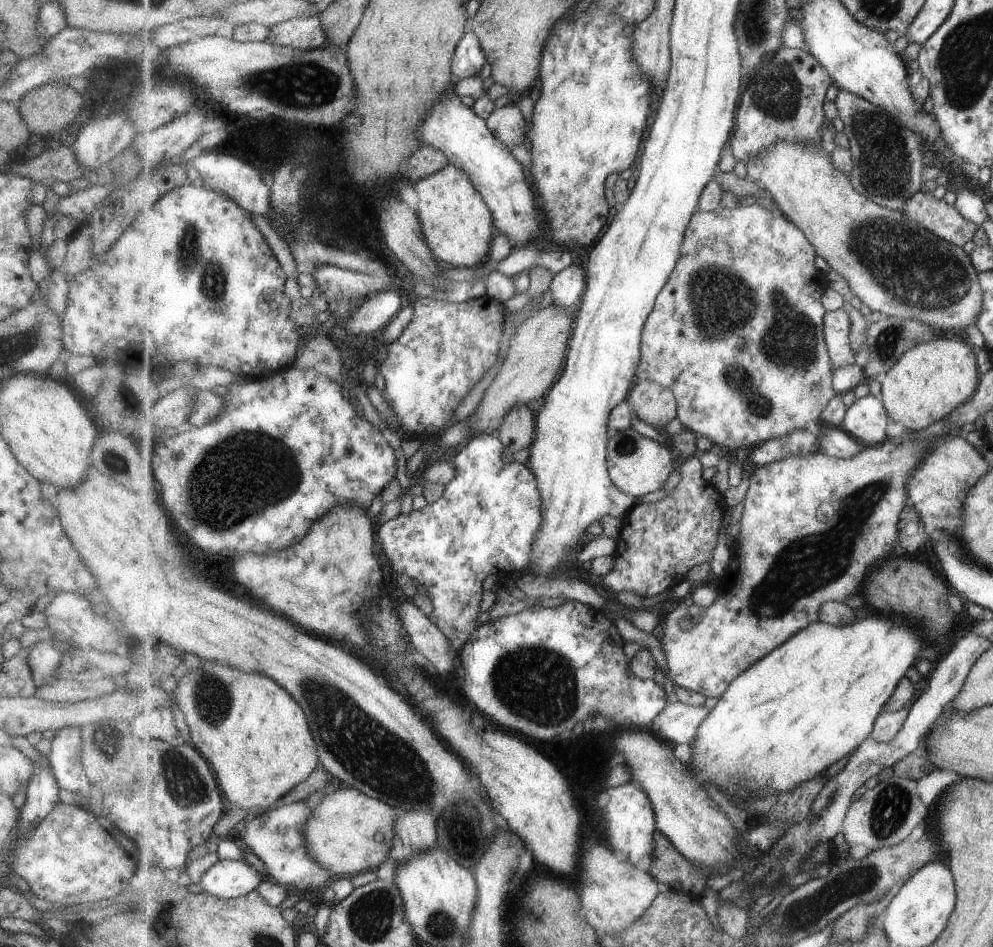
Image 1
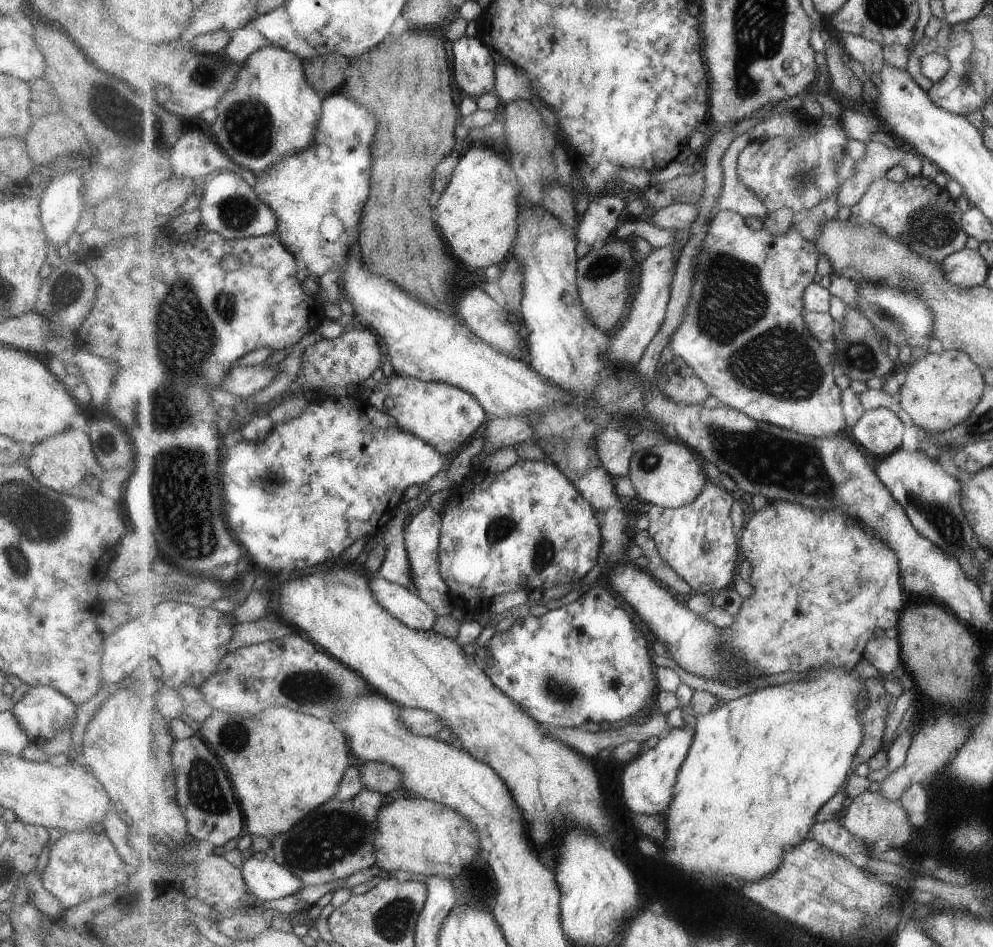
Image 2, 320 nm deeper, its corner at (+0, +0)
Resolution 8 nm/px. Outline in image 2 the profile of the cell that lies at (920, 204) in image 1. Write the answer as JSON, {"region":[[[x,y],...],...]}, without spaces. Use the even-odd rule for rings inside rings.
{"region":[[[922,175],[908,176],[902,183],[886,177],[873,181],[861,200],[851,208],[853,223],[871,223],[899,242],[910,246],[917,255],[942,263],[954,252],[967,246],[968,234],[962,223],[962,212],[945,187]]]}

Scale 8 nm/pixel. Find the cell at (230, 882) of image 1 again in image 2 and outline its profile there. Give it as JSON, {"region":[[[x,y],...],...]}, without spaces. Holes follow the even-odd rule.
{"region":[[[254,853],[241,870],[248,891],[267,904],[295,895],[305,887],[302,878],[281,864],[272,853]]]}

